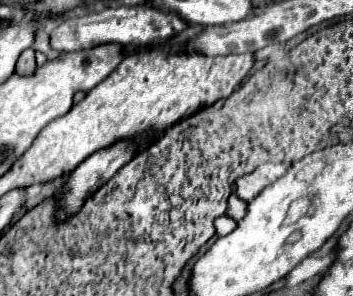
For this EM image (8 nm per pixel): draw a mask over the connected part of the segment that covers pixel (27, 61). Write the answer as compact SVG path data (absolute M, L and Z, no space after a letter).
M28 48L28 50L24 50L24 52L20 54L18 64L16 64L16 72L20 72L20 74L30 74L30 72L34 72L34 68L36 68L34 50Z

